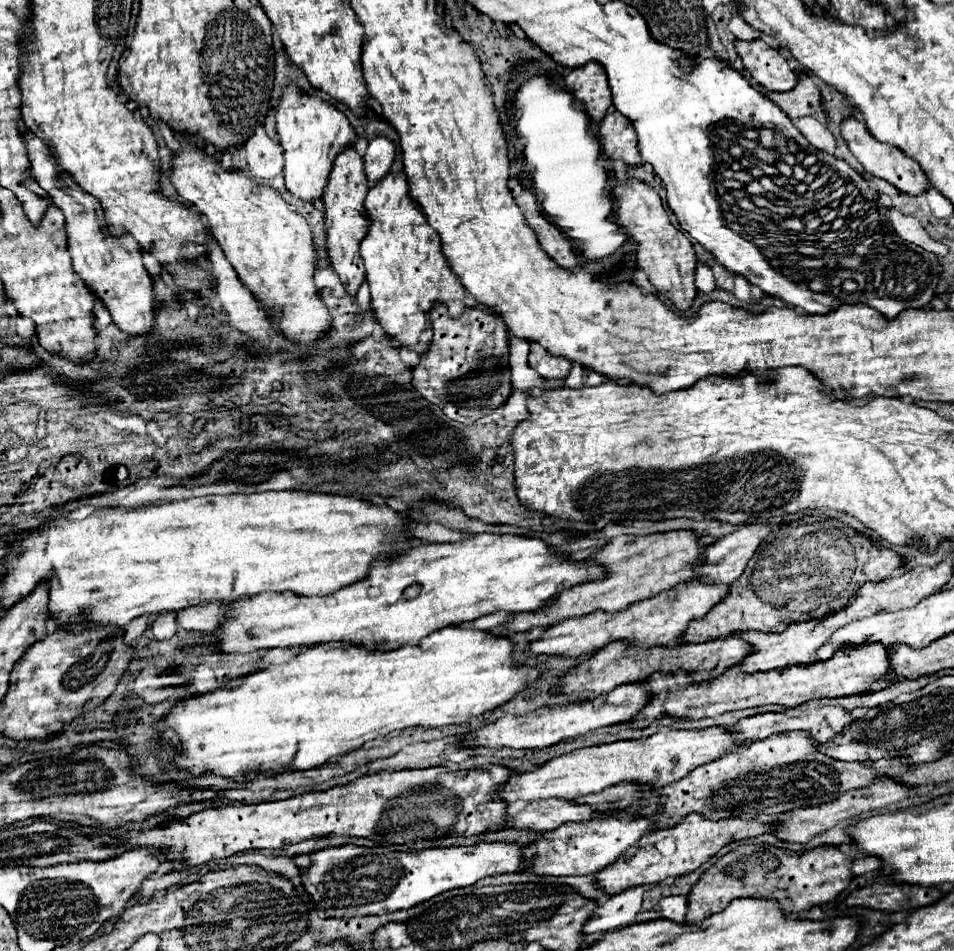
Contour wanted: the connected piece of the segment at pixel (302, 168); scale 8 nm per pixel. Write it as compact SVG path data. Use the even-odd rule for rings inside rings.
M289 84L283 90L277 108L277 132L285 156L285 188L303 202L315 202L323 196L337 154L347 146L353 146L357 140L357 134L343 112L317 96L297 90L295 84Z

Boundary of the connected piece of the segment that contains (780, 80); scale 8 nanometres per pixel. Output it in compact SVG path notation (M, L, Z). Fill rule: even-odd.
M735 42L735 50L743 60L745 70L751 78L771 92L787 92L797 84L797 74L789 68L787 60L781 56L777 48L771 48L767 42Z

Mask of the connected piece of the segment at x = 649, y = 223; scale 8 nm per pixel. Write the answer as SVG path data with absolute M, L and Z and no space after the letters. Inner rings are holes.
M627 180L613 190L613 200L615 200L617 222L629 234L629 238L635 242L637 264L649 276L649 282L657 288L659 294L665 294L675 304L675 308L679 308L683 312L689 310L697 296L695 250L693 250L693 244L687 238L687 234L681 234L669 222L657 190L639 180Z

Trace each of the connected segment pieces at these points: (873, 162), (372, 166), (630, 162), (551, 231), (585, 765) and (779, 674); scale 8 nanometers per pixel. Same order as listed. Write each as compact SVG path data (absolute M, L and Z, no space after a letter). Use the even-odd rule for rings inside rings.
M855 118L845 120L845 122L841 124L841 134L843 134L849 150L853 152L853 156L861 162L861 166L863 166L869 174L873 174L873 176L877 176L877 178L883 178L883 180L887 180L889 184L893 184L897 190L901 190L901 192L905 192L905 194L913 194L913 196L915 196L915 194L921 194L921 192L925 192L925 190L929 188L929 180L927 180L925 172L921 172L921 166L919 166L913 158L905 156L899 148L893 148L893 146L889 146L889 144L883 144L883 142L875 140L875 138L871 136L871 132L865 128L865 124L861 124L859 120L855 120Z
M383 136L371 140L367 154L363 158L367 180L371 184L375 184L377 180L383 180L393 164L393 158L395 158L395 146L391 140L387 140Z
M611 110L599 128L601 134L601 144L603 150L609 158L621 160L627 166L639 166L643 164L641 154L637 150L637 138L635 138L635 128L633 124L619 114L617 110Z
M525 190L517 200L523 200L525 216L527 216L531 228L537 232L541 248L543 248L561 268L573 270L573 268L579 264L577 254L573 252L569 238L567 238L555 224L551 224L549 218L543 214L543 210L539 208L539 204L537 204L537 200L535 200L535 194L533 194L531 190Z
M663 728L657 734L643 740L619 740L611 744L579 748L569 754L557 756L537 770L513 774L501 788L501 800L509 802L533 802L547 798L575 800L585 794L603 792L605 786L617 784L621 780L637 780L639 784L653 784L661 788L665 784L685 778L693 768L717 760L737 748L733 748L733 736L723 728L705 728L705 730L669 730Z
M865 644L865 646L847 646L837 650L831 660L807 664L807 666L789 666L771 672L757 672L745 674L739 666L727 668L719 678L711 680L709 684L689 684L685 672L677 672L675 676L655 672L647 682L649 702L647 706L633 716L631 728L647 728L653 720L661 716L675 716L675 718L691 718L701 720L707 716L719 716L733 710L755 708L765 704L779 704L785 708L801 706L815 698L837 698L837 696L853 696L861 694L869 684L881 680L889 672L889 656L883 644Z

